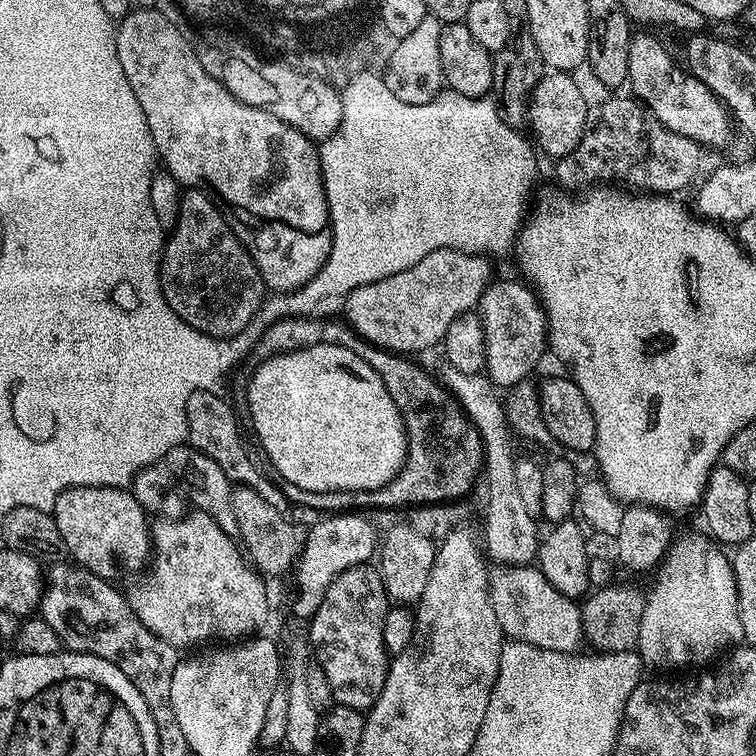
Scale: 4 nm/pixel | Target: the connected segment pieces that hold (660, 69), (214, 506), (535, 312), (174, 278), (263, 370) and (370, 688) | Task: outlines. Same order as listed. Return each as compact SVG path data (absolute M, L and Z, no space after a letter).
M640 30L633 35L632 41L630 42L630 62L628 63L628 79L627 83L632 84L632 92L631 95L635 97L635 99L639 100L641 104L644 105L645 108L648 109L649 112L652 113L654 118L658 118L658 122L662 122L662 126L666 126L670 130L674 130L674 134L682 134L686 138L690 138L691 140L697 140L700 143L701 149L708 150L708 148L724 148L728 143L732 140L732 128L734 129L734 117L731 112L729 112L728 108L720 99L716 96L712 95L712 91L709 90L705 84L697 82L681 65L678 63L676 65L676 60L674 57L668 53L668 48L663 44L662 41L659 40L656 36L651 36L651 31L648 30Z
M181 442L175 445L163 458L146 466L136 475L135 480L130 485L132 497L144 507L144 511L149 514L159 514L164 518L179 518L185 515L184 496L192 503L191 507L197 512L205 512L226 534L236 536L236 523L234 522L234 506L232 505L233 483L206 454L202 454L198 449Z
M493 279L478 305L486 334L486 375L500 390L511 390L518 382L529 379L548 348L548 318L544 306L535 291L524 284L516 280Z
M188 190L180 198L180 214L160 257L164 303L174 316L202 334L231 338L260 314L266 285L254 258L234 234L219 204L203 190Z
M309 344L302 350L294 350L265 360L253 372L256 373L248 384L248 416L252 419L252 428L256 431L269 462L276 467L275 475L285 485L311 492L373 492L389 484L403 470L404 459L408 456L408 435L404 429L402 414L394 398L390 396L390 390L386 390L386 382L382 382L378 370L362 362L362 358L354 354L354 350L346 350L340 344Z
M371 563L354 566L330 582L330 590L326 590L322 606L318 606L310 621L310 648L315 663L320 664L326 678L330 678L332 698L336 704L367 710L382 694L390 663L382 642L382 622L389 607L390 601L380 573Z

